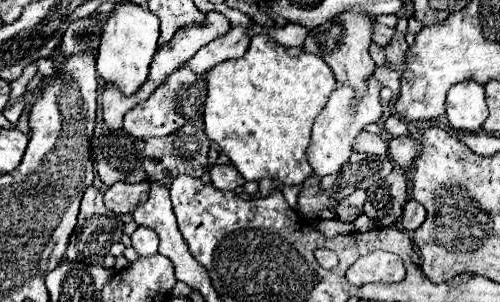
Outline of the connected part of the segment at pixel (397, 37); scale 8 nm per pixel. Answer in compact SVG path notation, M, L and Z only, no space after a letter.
M399 18L397 26L395 26L395 34L393 40L385 46L385 56L389 62L395 64L395 70L401 74L403 68L403 58L407 54L407 42L405 42L405 32L407 32L407 18Z

